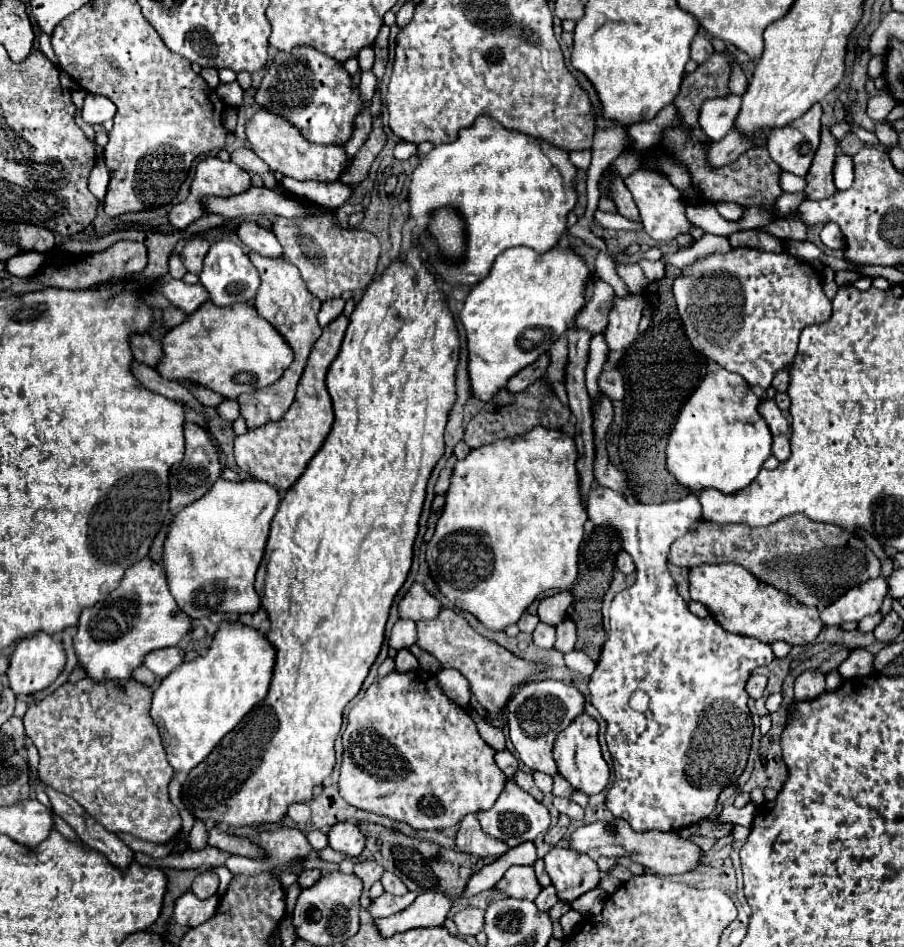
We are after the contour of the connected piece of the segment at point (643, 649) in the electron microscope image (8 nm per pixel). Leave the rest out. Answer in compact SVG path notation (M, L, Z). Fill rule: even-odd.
M595 486L587 498L587 516L593 524L617 528L627 548L625 552L633 556L637 566L635 584L617 594L611 604L609 638L605 640L589 682L591 702L607 722L605 738L615 766L615 782L607 792L607 808L613 816L625 818L633 830L679 830L707 818L713 812L721 790L735 782L745 770L753 734L745 682L755 668L767 666L775 654L769 644L763 644L757 638L723 630L711 616L697 618L689 612L687 602L677 592L667 570L667 554L671 544L687 534L691 524L701 518L697 496L689 494L679 502L641 504L635 498L623 498L615 490ZM635 690L643 690L649 696L647 712L629 708L629 698Z

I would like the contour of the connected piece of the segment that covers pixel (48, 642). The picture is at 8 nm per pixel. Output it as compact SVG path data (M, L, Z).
M37 632L35 636L29 636L29 638L23 638L17 642L17 646L9 658L7 680L15 694L29 696L33 692L47 688L59 676L63 666L65 666L65 652L63 652L61 640L47 632Z

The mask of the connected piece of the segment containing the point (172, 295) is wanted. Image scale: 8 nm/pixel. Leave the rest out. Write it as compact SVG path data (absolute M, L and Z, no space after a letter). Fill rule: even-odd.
M165 274L159 280L159 292L185 314L195 312L203 302L209 300L209 294L201 284L185 284L183 280L171 278L171 274Z

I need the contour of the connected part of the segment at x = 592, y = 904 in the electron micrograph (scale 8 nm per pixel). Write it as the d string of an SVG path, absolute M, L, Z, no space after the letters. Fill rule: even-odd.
M593 888L579 896L575 902L571 902L571 908L577 910L581 916L595 916L603 910L603 904L607 900L607 892L603 888Z

